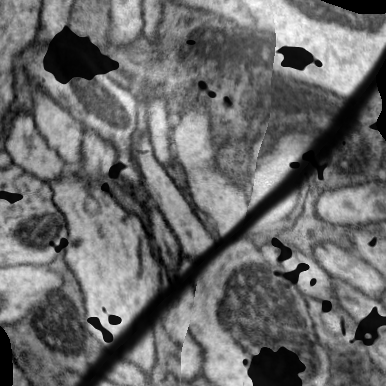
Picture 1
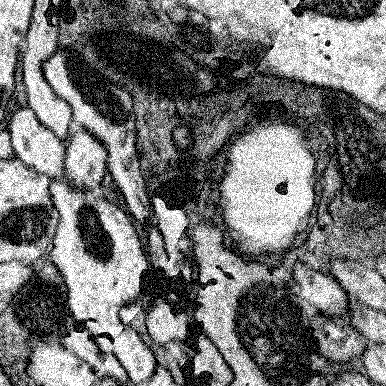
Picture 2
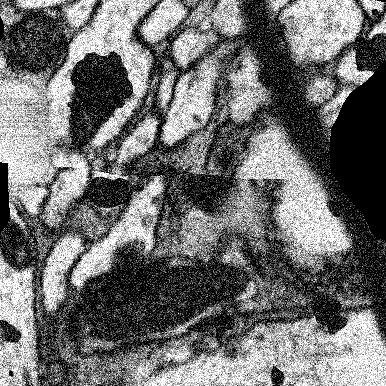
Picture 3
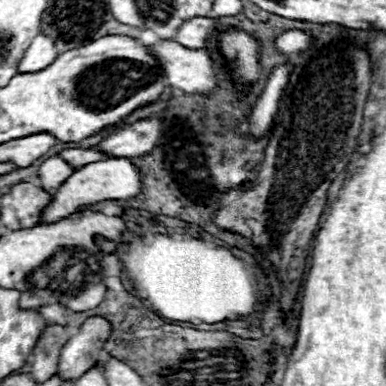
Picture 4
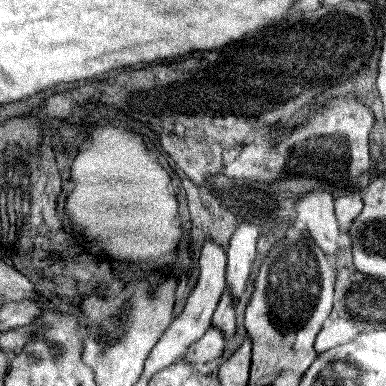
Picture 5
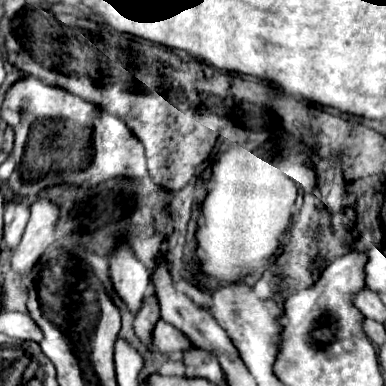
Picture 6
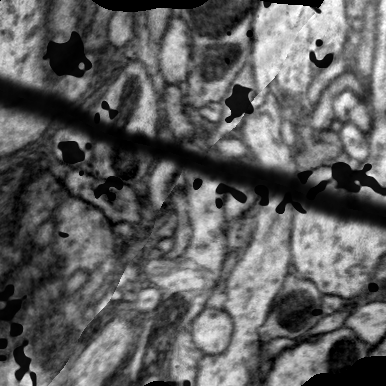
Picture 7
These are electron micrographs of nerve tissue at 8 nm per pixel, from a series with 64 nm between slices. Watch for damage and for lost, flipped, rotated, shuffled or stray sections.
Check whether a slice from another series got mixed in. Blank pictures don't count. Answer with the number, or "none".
7

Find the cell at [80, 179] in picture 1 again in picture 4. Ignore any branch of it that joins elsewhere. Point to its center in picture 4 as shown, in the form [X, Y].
[83, 91]

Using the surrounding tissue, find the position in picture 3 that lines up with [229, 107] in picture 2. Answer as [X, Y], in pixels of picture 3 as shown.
[256, 260]

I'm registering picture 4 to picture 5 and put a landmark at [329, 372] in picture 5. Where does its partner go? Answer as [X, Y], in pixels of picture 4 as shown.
[6, 51]

